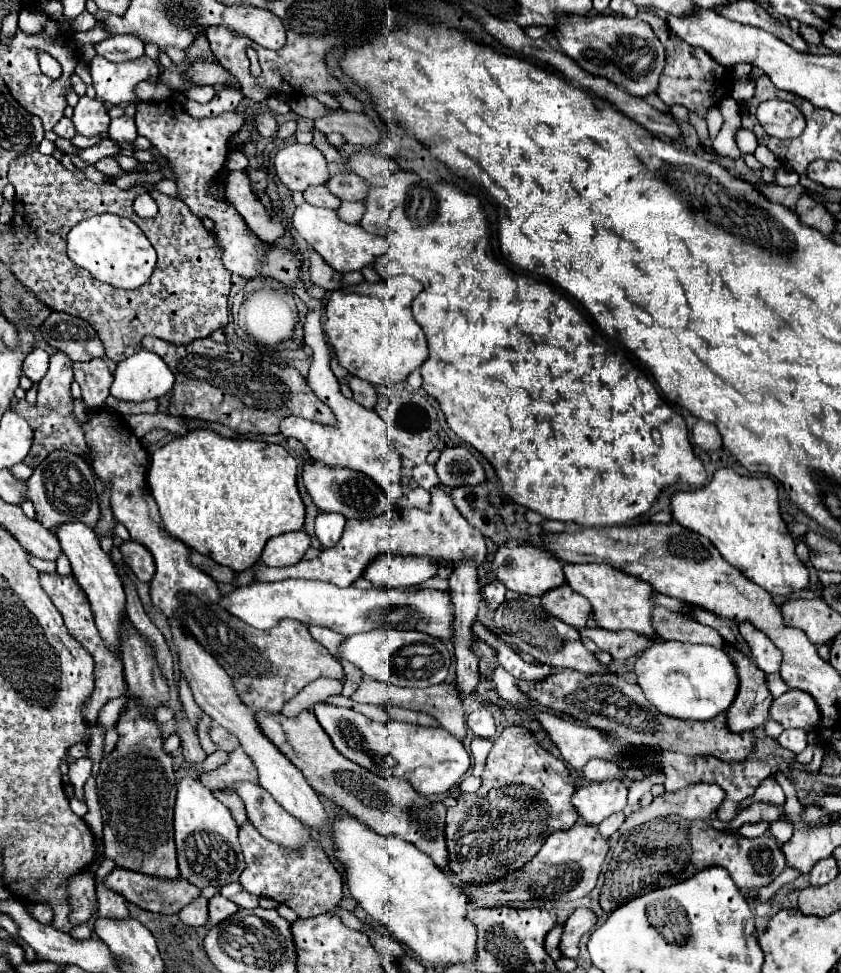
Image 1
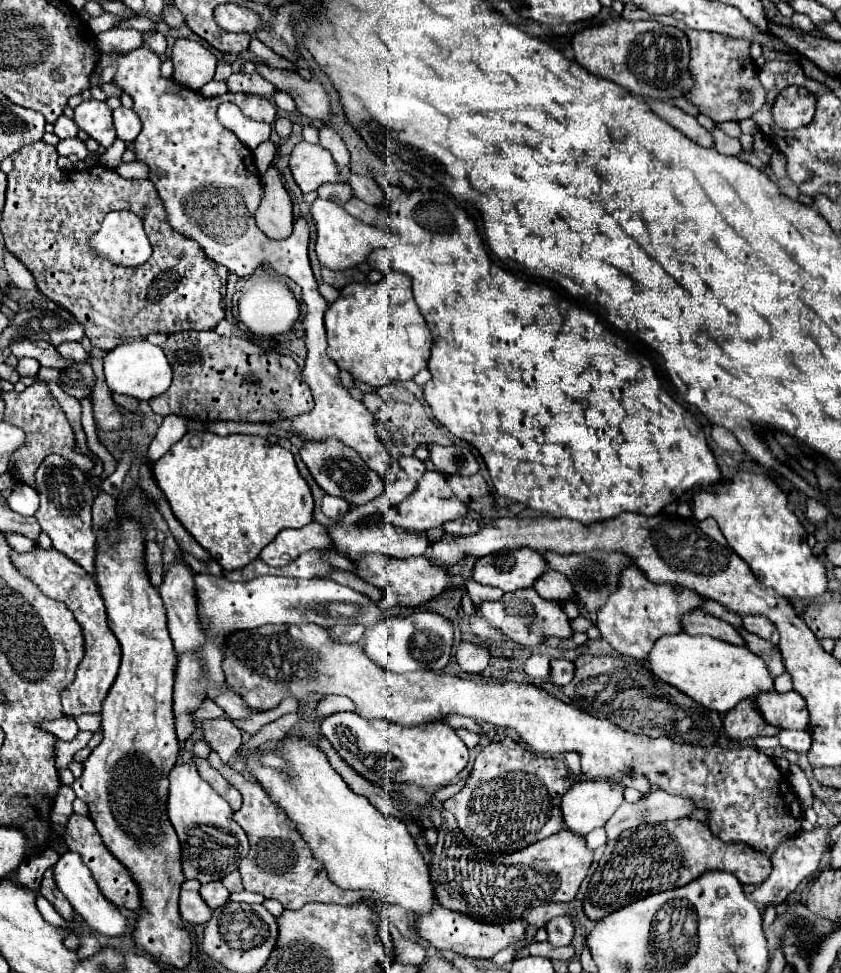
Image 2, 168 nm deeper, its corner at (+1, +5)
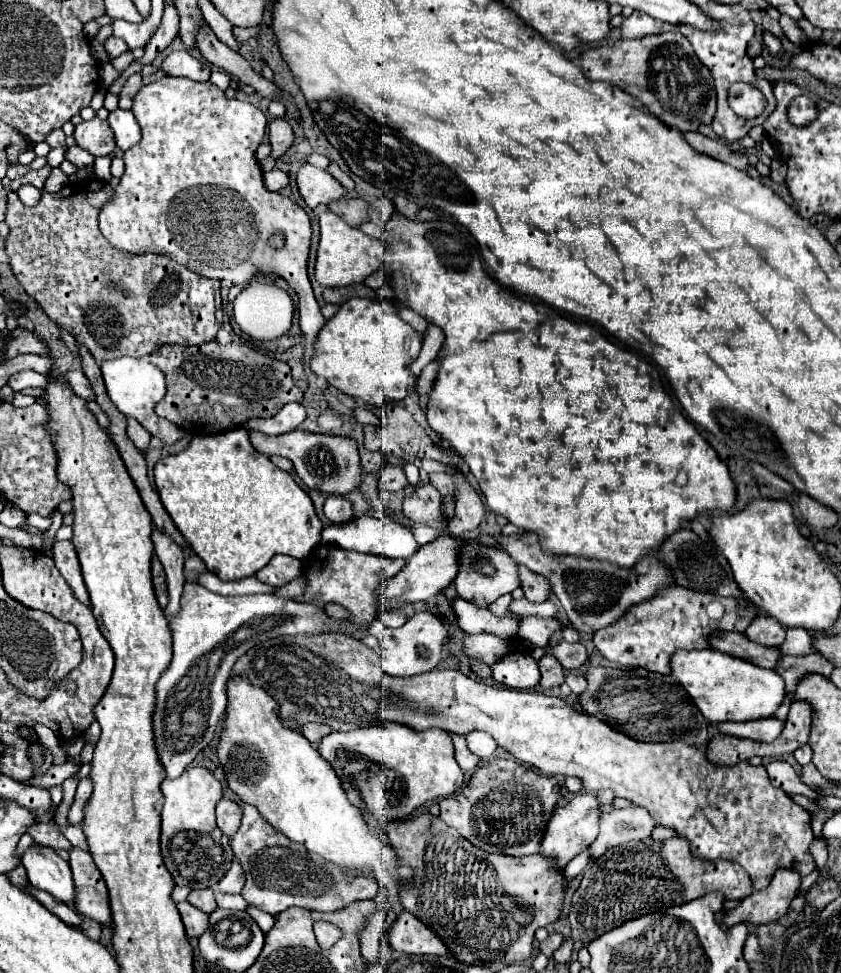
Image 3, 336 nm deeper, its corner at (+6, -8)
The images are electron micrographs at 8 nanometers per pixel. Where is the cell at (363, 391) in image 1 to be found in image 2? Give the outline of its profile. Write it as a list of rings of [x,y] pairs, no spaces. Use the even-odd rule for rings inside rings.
[[[372,391],[372,393],[364,393],[364,397],[362,397],[362,403],[370,409],[370,411],[376,411],[376,407],[380,407],[380,405],[386,405],[386,401],[376,393],[376,391]]]

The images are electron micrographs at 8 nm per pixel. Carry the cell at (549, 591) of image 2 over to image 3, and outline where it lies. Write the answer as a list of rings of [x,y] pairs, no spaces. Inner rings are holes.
[[[519,566],[519,584],[525,592],[525,598],[535,604],[545,602],[551,594],[551,584],[543,576],[531,572],[527,566]]]

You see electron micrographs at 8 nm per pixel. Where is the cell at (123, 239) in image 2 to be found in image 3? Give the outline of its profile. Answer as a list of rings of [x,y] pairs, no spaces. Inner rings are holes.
[[[161,78],[141,86],[133,102],[133,114],[143,130],[139,144],[123,154],[125,174],[115,188],[115,198],[103,204],[99,212],[99,228],[111,246],[143,254],[167,254],[191,272],[205,278],[247,284],[257,271],[277,274],[295,288],[299,296],[299,324],[311,342],[325,324],[313,288],[307,276],[307,258],[311,246],[311,220],[307,212],[279,192],[269,192],[263,184],[263,172],[255,158],[255,150],[265,136],[265,114],[237,98],[227,98],[221,88],[211,82],[193,82],[187,78]],[[275,234],[285,236],[283,248],[273,248],[269,240]]]

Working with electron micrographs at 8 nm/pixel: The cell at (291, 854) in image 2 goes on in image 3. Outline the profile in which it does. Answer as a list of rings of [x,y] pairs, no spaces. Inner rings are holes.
[[[241,804],[241,808],[243,822],[231,840],[231,846],[245,870],[247,882],[241,896],[247,900],[247,904],[277,916],[291,906],[311,908],[317,912],[335,912],[351,902],[373,900],[377,896],[379,882],[375,876],[347,874],[343,868],[325,862],[321,856],[307,852],[305,846],[279,834],[253,806]]]

